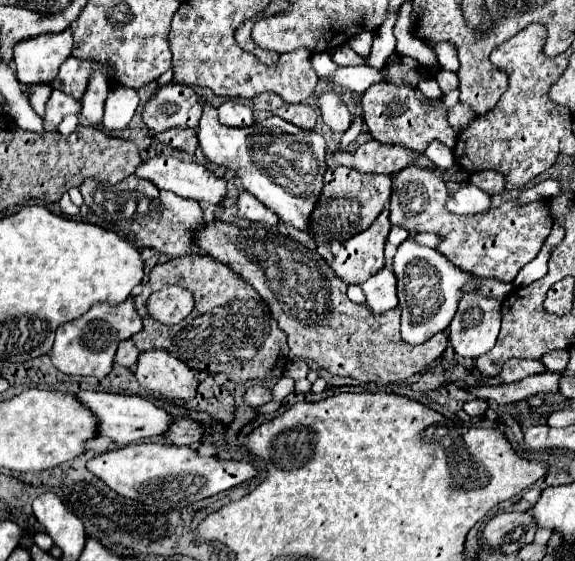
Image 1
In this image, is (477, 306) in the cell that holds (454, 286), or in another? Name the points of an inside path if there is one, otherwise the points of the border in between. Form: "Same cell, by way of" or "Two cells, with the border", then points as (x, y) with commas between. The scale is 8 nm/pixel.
Two cells, with the border (446, 331), (466, 291)

